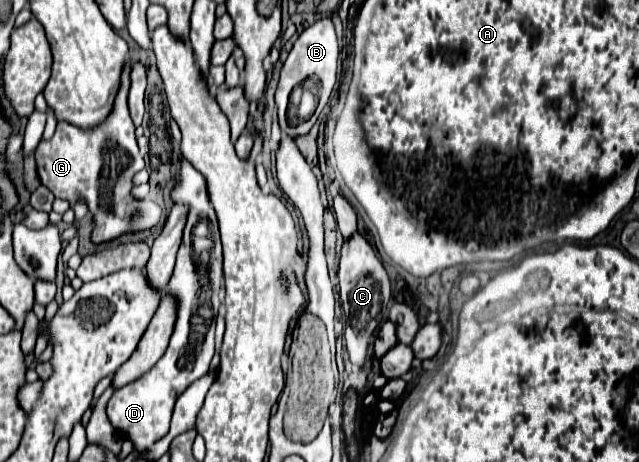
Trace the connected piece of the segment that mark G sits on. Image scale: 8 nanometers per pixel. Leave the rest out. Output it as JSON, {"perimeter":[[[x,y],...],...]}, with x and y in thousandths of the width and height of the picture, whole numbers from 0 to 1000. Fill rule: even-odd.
{"perimeter":[[[194,134],[191,147],[191,165],[188,165],[188,186],[178,212],[178,229],[169,247],[169,255],[147,277],[122,277],[110,264],[91,264],[88,286],[78,303],[63,303],[63,312],[53,325],[56,338],[56,364],[59,364],[59,385],[63,394],[88,424],[88,429],[100,429],[110,433],[110,442],[119,437],[122,424],[135,429],[141,459],[147,463],[147,502],[144,502],[144,524],[169,524],[175,515],[185,515],[197,502],[216,502],[225,494],[238,494],[247,485],[250,468],[254,468],[254,450],[244,437],[235,433],[213,433],[203,424],[207,411],[207,381],[225,364],[225,342],[216,329],[216,312],[213,312],[213,294],[210,294],[210,268],[207,255],[200,247],[200,190],[203,190],[203,134]]]}

